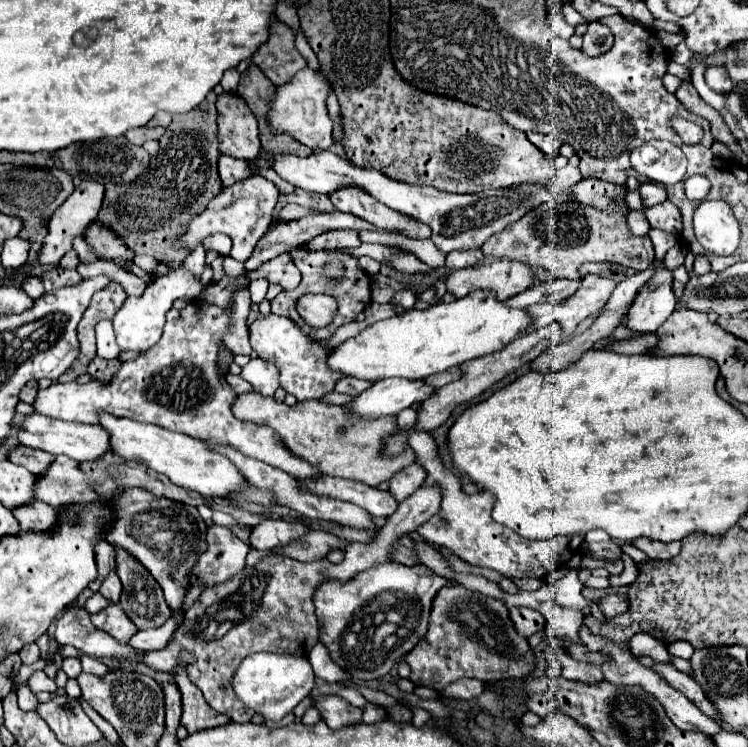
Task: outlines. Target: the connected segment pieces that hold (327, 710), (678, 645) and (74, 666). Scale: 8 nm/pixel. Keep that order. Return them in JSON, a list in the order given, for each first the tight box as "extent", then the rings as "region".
[{"extent":[316,695,362,729],"region":[[[320,695],[316,699],[316,707],[330,729],[342,729],[362,723],[362,709],[346,703],[338,695]]]},{"extent":[668,641,694,660],"region":[[[676,641],[668,645],[668,651],[672,656],[689,660],[694,653],[694,648],[687,641]]]},{"extent":[62,657,82,679],"region":[[[66,657],[64,663],[62,663],[62,669],[66,671],[68,677],[76,679],[80,673],[82,673],[82,665],[80,665],[80,659],[78,657]]]}]

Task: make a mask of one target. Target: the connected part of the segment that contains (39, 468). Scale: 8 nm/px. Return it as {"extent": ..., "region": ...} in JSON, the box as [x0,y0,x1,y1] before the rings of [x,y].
{"extent":[6,445,54,475],"region":[[[16,445],[14,449],[8,451],[6,455],[12,463],[26,467],[28,471],[32,471],[34,475],[44,473],[50,465],[50,461],[54,461],[54,455],[40,451],[40,449],[32,449],[32,447],[24,447],[24,445]]]}

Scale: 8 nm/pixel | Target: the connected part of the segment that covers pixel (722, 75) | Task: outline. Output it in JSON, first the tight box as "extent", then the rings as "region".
{"extent":[704,67,732,93],"region":[[[708,67],[704,73],[704,79],[706,79],[708,87],[718,93],[728,93],[732,89],[732,81],[728,77],[726,67]]]}

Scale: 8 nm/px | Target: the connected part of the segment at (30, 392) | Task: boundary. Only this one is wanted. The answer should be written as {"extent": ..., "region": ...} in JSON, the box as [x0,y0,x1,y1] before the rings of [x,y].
{"extent":[20,381,38,403],"region":[[[28,381],[28,383],[22,387],[22,391],[20,391],[20,401],[24,401],[24,403],[34,403],[36,393],[38,393],[38,383],[36,383],[36,381]]]}

